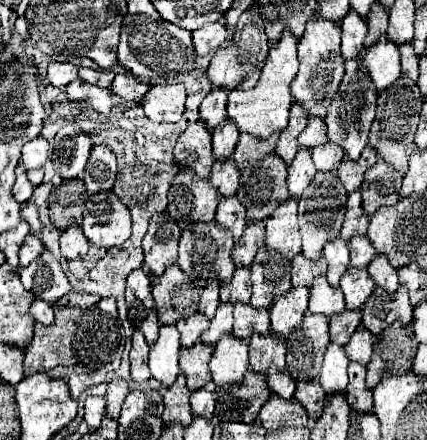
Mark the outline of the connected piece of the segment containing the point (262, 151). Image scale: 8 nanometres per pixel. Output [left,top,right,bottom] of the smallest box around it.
[233,133,279,171]

